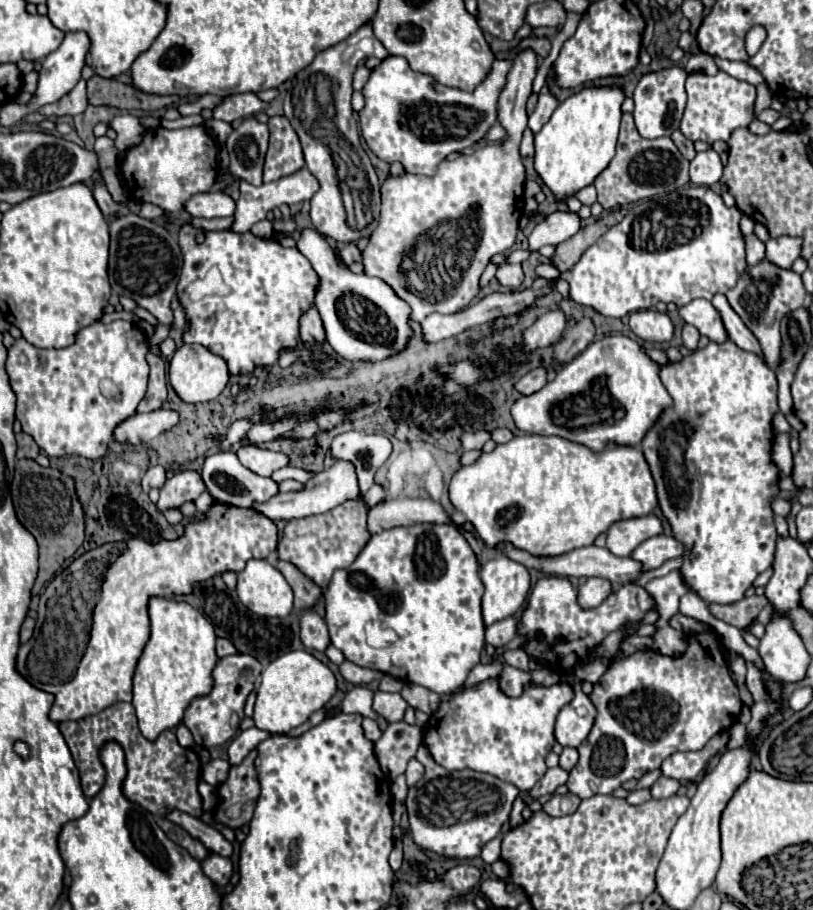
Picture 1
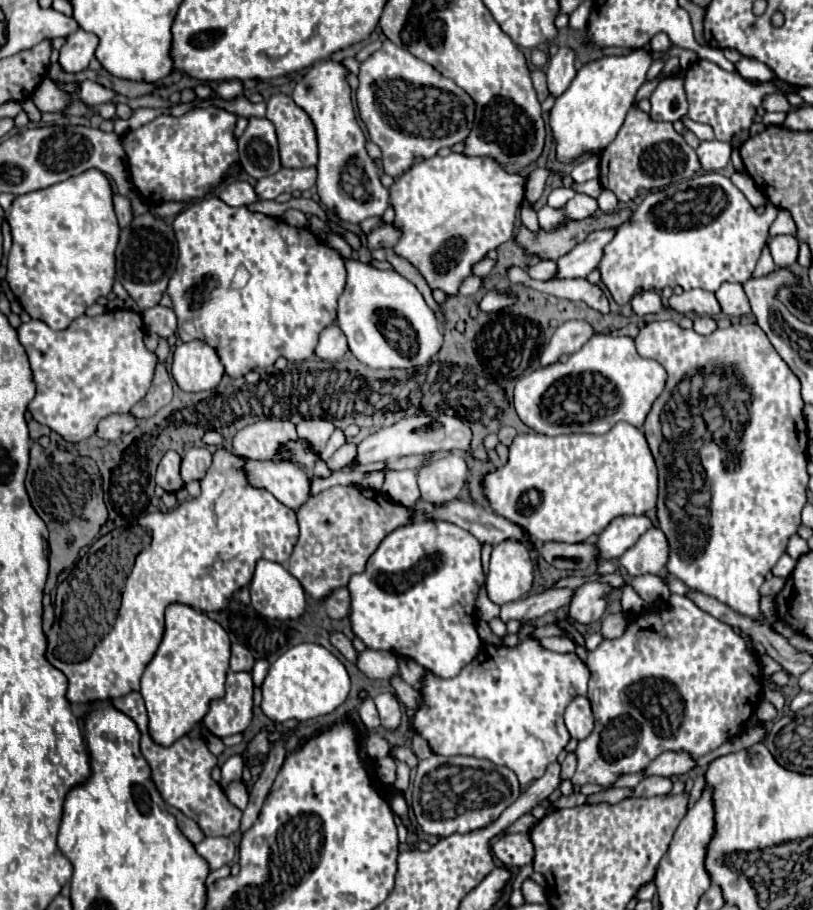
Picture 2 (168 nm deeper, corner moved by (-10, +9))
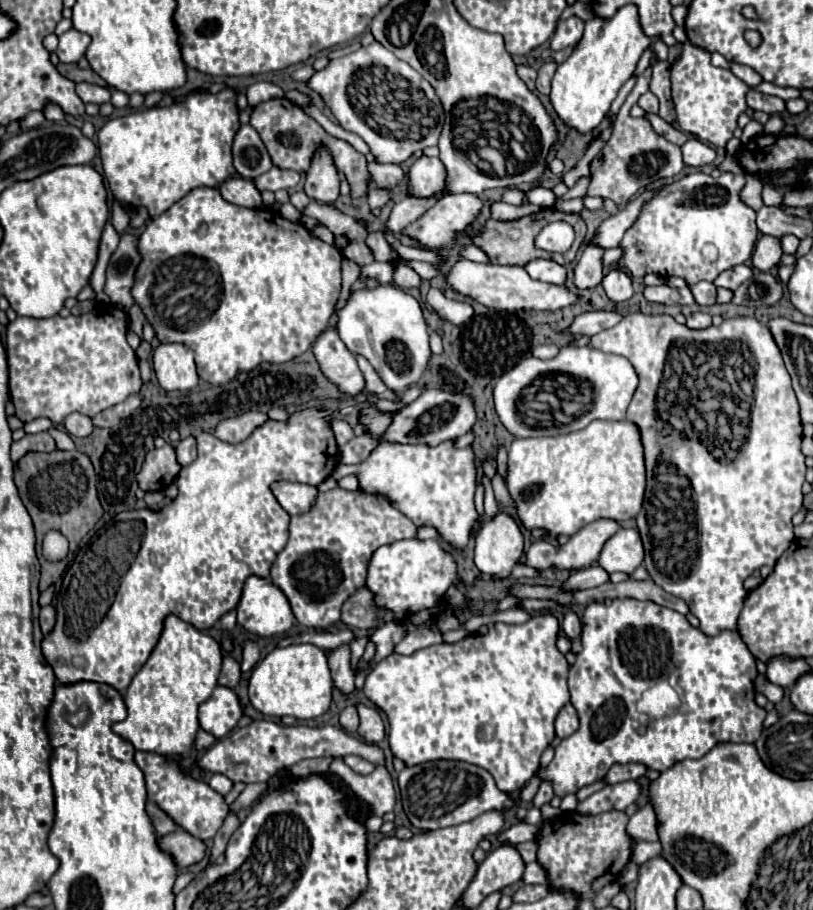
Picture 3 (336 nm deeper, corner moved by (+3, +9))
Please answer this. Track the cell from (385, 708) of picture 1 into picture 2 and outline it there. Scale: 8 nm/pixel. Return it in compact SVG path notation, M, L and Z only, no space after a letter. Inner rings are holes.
M378 694L374 698L374 704L380 714L382 728L388 732L394 732L402 720L402 708L400 708L400 702L396 700L396 696L394 694Z

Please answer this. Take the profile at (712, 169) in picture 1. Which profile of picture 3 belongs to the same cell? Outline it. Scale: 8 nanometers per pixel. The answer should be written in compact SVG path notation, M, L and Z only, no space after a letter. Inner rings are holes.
M689 138L683 146L683 160L687 166L693 166L693 168L703 168L703 166L709 166L713 164L715 160L715 150L713 146L697 140L697 138Z

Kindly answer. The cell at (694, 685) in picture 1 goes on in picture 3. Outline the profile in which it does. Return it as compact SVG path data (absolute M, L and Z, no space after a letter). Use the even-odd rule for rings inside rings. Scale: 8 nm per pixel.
M623 598L613 600L609 606L599 604L603 602L591 602L585 608L583 650L577 654L577 660L569 672L571 704L579 714L581 726L577 734L561 740L561 744L555 748L555 758L551 764L541 768L541 778L553 784L557 796L577 792L587 784L603 780L613 764L641 762L651 770L665 772L681 760L705 756L717 744L755 742L759 738L765 710L755 704L755 658L737 630L723 630L721 634L709 638L707 634L701 634L699 628L693 628L683 614L649 600ZM625 660L633 660L633 674ZM661 676L665 676L679 694L681 708L675 714L657 720L647 714L639 714L635 706L641 700L641 694L655 686Z

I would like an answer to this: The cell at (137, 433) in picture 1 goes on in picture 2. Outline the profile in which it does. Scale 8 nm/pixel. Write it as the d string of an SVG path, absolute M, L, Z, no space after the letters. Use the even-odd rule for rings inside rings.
M112 414L98 422L96 436L104 440L118 440L122 434L130 432L136 426L136 418L130 414Z

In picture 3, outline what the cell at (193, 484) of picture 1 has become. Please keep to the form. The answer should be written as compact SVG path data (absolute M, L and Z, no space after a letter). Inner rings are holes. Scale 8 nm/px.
M183 438L179 446L175 448L177 452L177 462L179 466L189 466L197 458L197 448L195 448L195 438Z

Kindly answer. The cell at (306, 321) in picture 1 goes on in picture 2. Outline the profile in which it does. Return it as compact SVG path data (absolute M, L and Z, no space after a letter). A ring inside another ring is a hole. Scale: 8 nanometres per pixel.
M332 324L326 330L322 330L320 334L320 342L316 348L316 354L322 360L338 360L348 352L348 344L346 344L346 336L342 334L342 330Z

